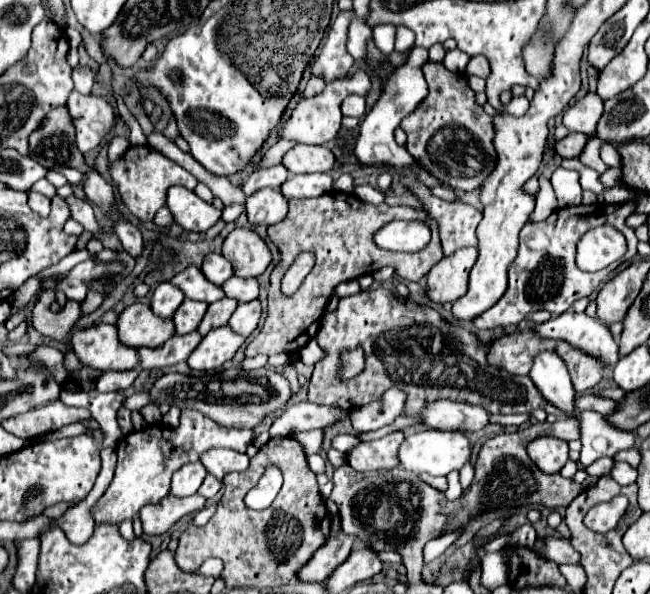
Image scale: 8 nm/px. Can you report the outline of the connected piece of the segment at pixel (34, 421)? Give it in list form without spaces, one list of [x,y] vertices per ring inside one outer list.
[[[58,399],[58,401],[52,401],[44,407],[36,407],[36,409],[22,413],[22,415],[6,419],[4,429],[8,433],[14,433],[16,437],[34,439],[46,431],[56,431],[62,425],[76,423],[76,421],[82,423],[82,421],[90,421],[90,419],[92,419],[90,411],[80,409],[80,407],[78,409],[68,407]]]

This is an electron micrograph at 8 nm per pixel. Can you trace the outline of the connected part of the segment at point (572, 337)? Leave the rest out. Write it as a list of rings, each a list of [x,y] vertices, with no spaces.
[[[566,311],[542,325],[536,325],[536,331],[548,339],[564,339],[570,345],[598,357],[606,363],[606,373],[610,373],[618,363],[618,345],[612,339],[610,329],[586,313]]]

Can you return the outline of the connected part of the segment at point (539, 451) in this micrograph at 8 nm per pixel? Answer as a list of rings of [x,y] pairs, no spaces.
[[[538,437],[528,445],[528,457],[542,473],[558,473],[568,461],[568,443],[554,437]]]

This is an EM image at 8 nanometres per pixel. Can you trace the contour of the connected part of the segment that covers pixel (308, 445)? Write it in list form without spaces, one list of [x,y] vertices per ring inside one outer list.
[[[314,429],[314,431],[302,431],[298,435],[294,435],[294,439],[302,441],[302,447],[308,455],[318,453],[322,447],[322,439],[324,439],[324,431],[322,429]]]

